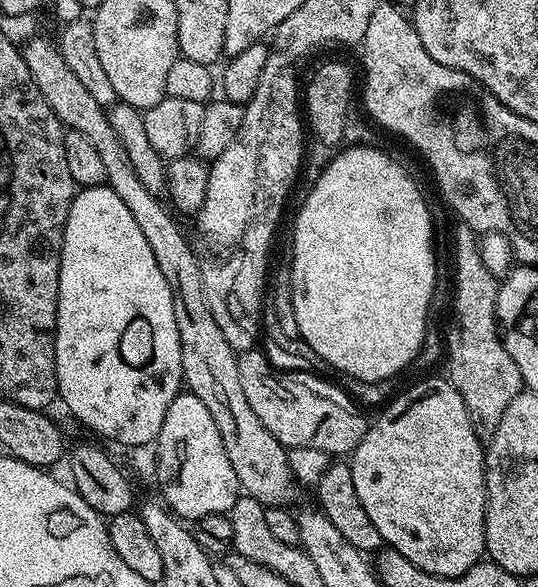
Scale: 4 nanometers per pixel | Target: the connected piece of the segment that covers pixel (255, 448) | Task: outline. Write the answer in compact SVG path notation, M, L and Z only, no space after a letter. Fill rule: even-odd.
M33 38L26 46L20 47L20 52L35 84L39 84L39 92L43 92L43 100L51 104L51 112L55 112L61 125L91 140L95 153L99 155L99 164L103 164L104 185L110 186L115 196L127 204L127 212L131 212L135 225L142 230L155 256L155 264L159 264L159 272L163 272L163 280L167 280L171 288L175 328L179 328L181 345L181 377L188 393L199 396L207 412L211 412L215 419L215 428L219 428L219 436L223 436L223 448L227 448L227 460L231 460L231 468L235 468L238 487L266 508L289 504L299 491L299 483L289 467L289 450L275 440L267 428L263 428L259 416L255 416L251 404L247 404L247 396L239 381L238 351L227 344L223 328L215 324L215 316L211 316L211 308L207 308L202 263L197 262L196 252L177 227L176 220L165 211L162 199L143 188L135 168L131 168L123 143L111 128L106 107L101 106L99 100L83 88L79 76L71 72L67 60L63 60L60 45L54 39L52 42L49 38Z

